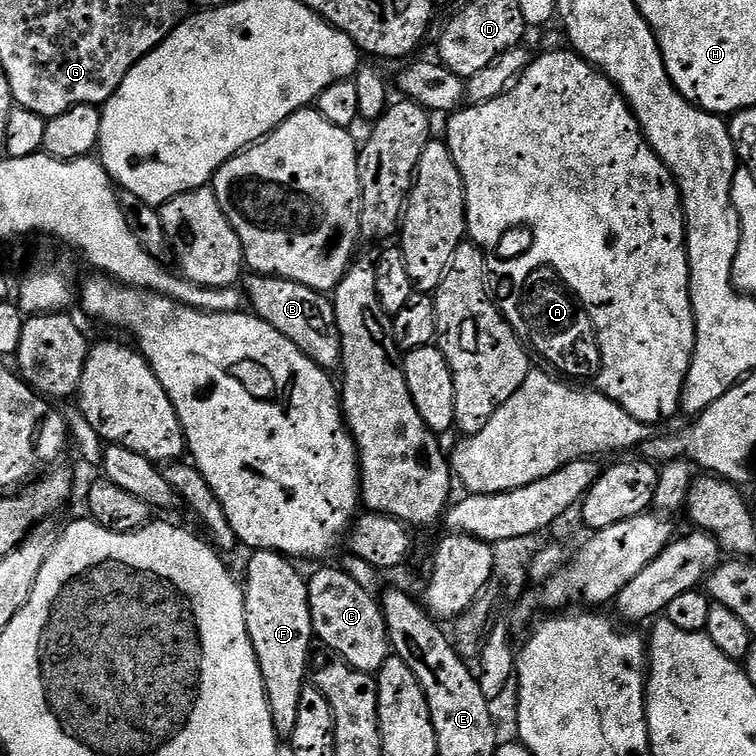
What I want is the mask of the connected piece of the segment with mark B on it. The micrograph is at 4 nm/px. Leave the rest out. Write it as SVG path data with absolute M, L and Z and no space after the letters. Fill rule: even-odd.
M252 274L249 277L248 281L246 281L247 279L243 281L242 287L248 294L251 311L255 315L261 316L270 326L274 326L274 330L278 330L278 334L290 338L290 342L294 342L294 346L298 346L298 350L302 350L302 354L309 356L318 367L325 370L339 369L342 364L342 338L336 321L335 303L325 293L316 292L310 286L302 286L298 282L287 280L281 276Z

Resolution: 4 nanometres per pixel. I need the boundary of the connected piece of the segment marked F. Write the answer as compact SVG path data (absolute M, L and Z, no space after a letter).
M256 550L251 553L252 556L248 560L248 584L243 585L244 589L244 617L246 618L246 630L250 634L250 642L254 646L254 654L258 658L258 666L262 670L262 682L266 690L266 698L270 706L270 718L274 722L274 730L277 737L290 738L294 734L294 726L298 722L298 702L302 698L302 690L306 686L306 681L310 676L310 659L308 655L312 652L312 644L314 645L314 637L312 635L312 619L310 618L310 606L308 605L308 582L307 579L295 568L293 561L289 557L279 552L265 552Z

